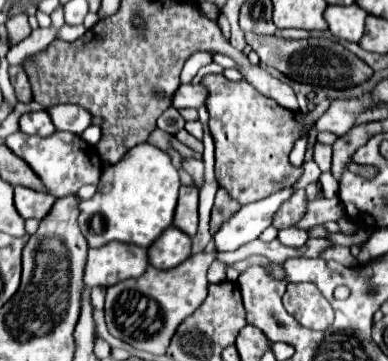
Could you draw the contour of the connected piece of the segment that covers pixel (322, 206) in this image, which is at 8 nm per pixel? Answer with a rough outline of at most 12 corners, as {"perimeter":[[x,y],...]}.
{"perimeter":[[338,197],[308,201],[294,227],[308,229],[338,221],[344,207]]}

